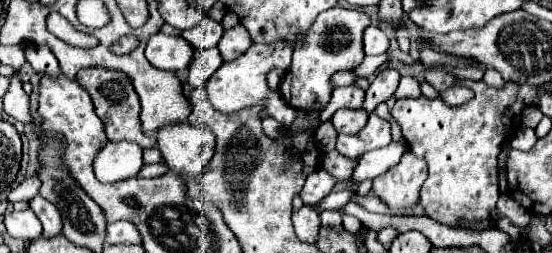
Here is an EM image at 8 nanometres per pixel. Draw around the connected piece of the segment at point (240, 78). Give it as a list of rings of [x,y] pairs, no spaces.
[[[269,42],[269,44],[253,44],[243,56],[237,60],[225,62],[213,78],[207,82],[207,100],[211,106],[223,114],[231,114],[237,110],[243,110],[253,104],[265,104],[265,112],[279,120],[283,126],[291,126],[297,120],[297,112],[283,102],[283,98],[269,90],[267,86],[267,74],[274,68],[286,70],[292,61],[293,46],[287,42]]]

